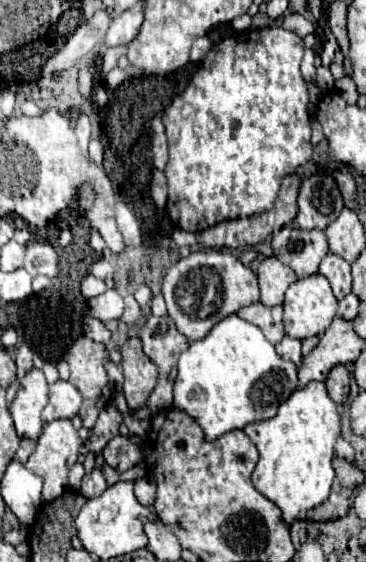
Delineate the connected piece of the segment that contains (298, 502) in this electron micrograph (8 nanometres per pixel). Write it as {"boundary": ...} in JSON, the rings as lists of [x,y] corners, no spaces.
{"boundary":[[[311,381],[303,389],[293,391],[273,419],[249,423],[245,433],[259,451],[259,461],[253,471],[253,485],[283,511],[283,521],[287,525],[297,519],[305,519],[309,509],[321,505],[329,497],[335,477],[331,467],[333,447],[341,427],[337,405],[327,395],[325,383]]]}

